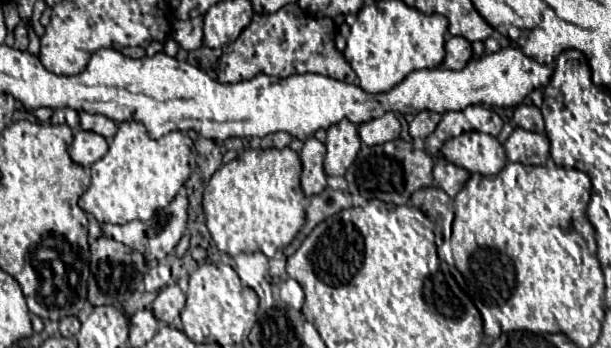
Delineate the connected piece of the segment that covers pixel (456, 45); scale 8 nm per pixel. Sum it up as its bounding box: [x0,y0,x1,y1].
[443,36,473,70]

